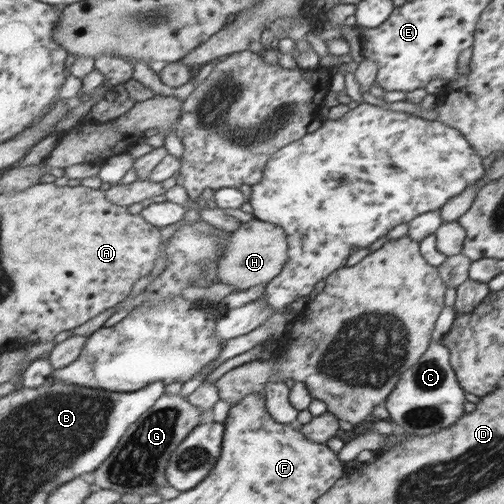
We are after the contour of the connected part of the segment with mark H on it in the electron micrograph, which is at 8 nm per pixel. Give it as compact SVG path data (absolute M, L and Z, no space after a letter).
M253 218L230 235L227 252L218 262L218 280L237 290L268 284L281 274L289 261L289 244L285 230L276 224Z

